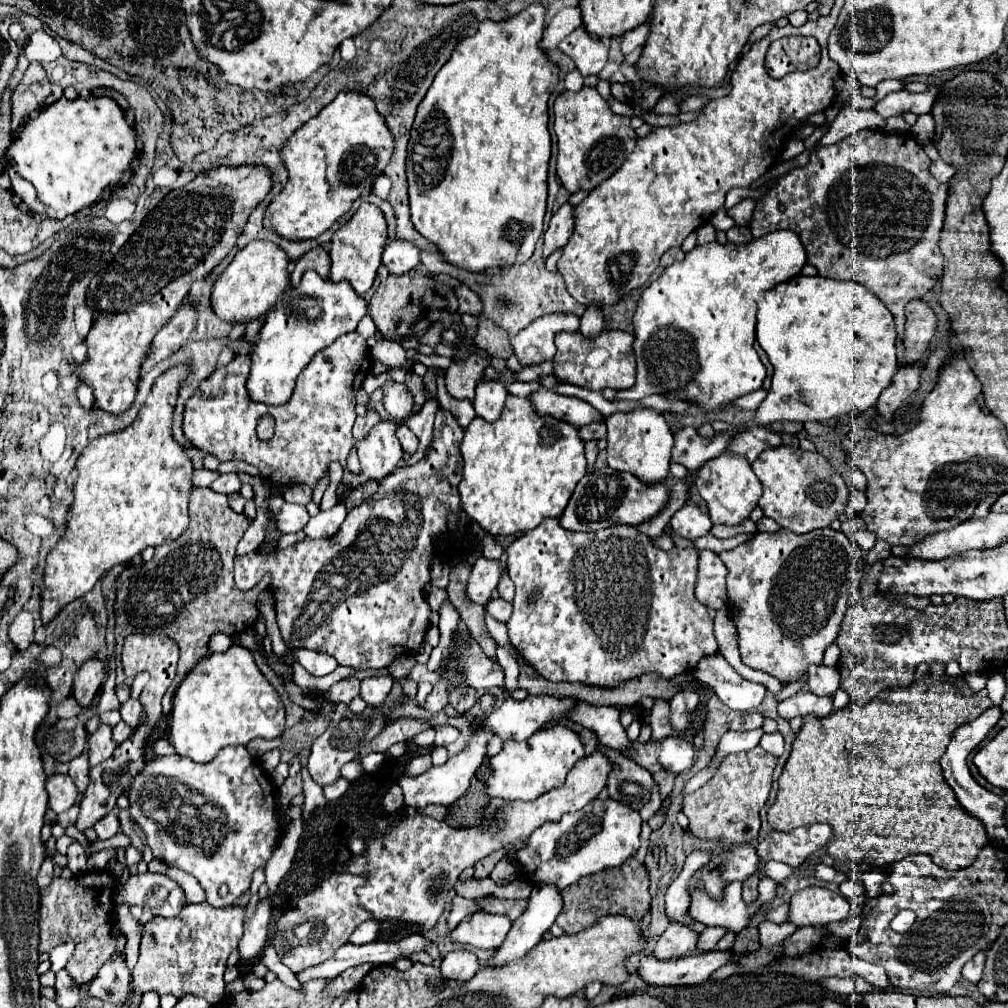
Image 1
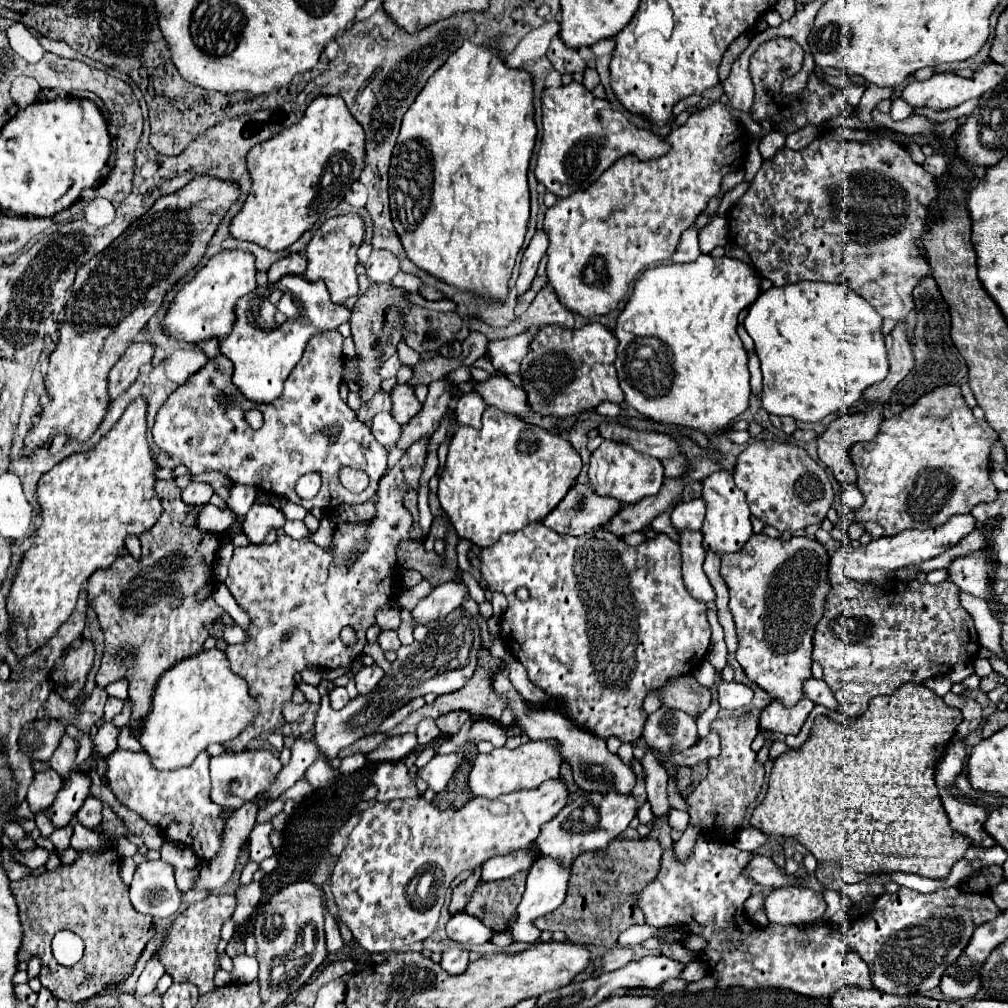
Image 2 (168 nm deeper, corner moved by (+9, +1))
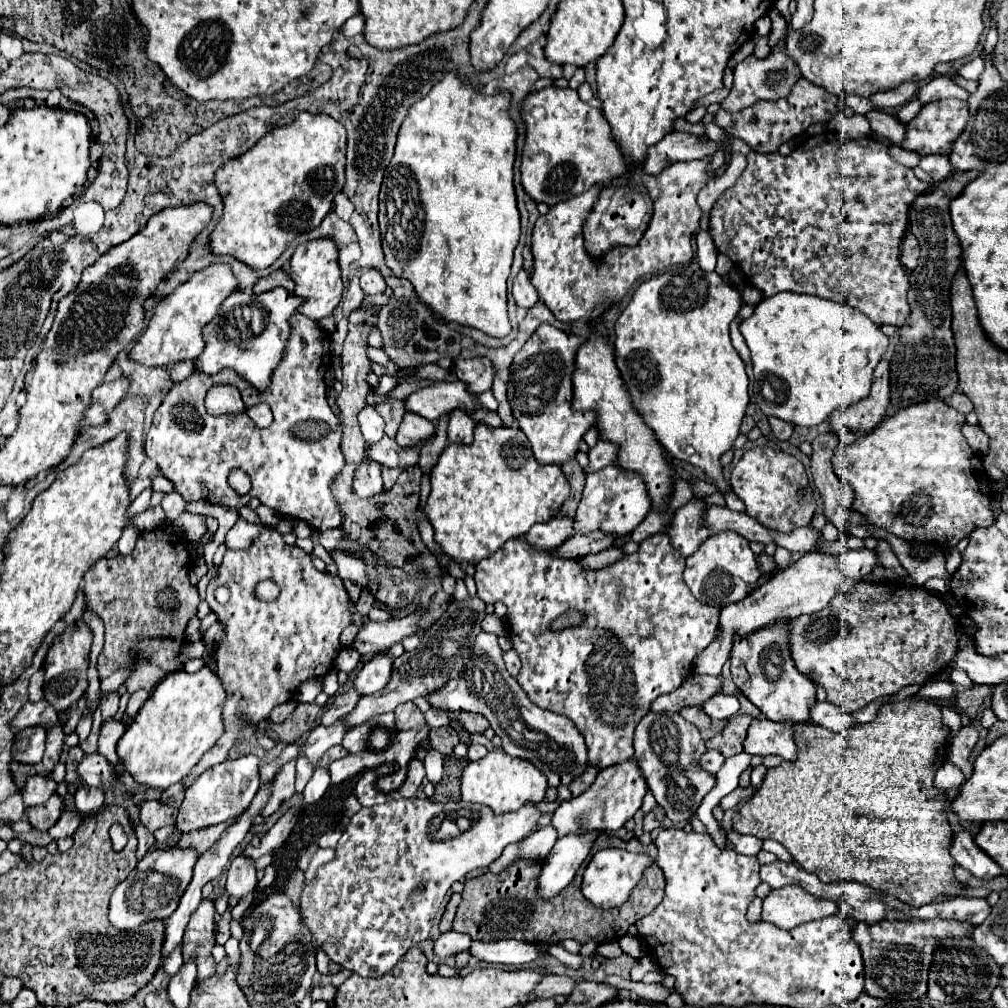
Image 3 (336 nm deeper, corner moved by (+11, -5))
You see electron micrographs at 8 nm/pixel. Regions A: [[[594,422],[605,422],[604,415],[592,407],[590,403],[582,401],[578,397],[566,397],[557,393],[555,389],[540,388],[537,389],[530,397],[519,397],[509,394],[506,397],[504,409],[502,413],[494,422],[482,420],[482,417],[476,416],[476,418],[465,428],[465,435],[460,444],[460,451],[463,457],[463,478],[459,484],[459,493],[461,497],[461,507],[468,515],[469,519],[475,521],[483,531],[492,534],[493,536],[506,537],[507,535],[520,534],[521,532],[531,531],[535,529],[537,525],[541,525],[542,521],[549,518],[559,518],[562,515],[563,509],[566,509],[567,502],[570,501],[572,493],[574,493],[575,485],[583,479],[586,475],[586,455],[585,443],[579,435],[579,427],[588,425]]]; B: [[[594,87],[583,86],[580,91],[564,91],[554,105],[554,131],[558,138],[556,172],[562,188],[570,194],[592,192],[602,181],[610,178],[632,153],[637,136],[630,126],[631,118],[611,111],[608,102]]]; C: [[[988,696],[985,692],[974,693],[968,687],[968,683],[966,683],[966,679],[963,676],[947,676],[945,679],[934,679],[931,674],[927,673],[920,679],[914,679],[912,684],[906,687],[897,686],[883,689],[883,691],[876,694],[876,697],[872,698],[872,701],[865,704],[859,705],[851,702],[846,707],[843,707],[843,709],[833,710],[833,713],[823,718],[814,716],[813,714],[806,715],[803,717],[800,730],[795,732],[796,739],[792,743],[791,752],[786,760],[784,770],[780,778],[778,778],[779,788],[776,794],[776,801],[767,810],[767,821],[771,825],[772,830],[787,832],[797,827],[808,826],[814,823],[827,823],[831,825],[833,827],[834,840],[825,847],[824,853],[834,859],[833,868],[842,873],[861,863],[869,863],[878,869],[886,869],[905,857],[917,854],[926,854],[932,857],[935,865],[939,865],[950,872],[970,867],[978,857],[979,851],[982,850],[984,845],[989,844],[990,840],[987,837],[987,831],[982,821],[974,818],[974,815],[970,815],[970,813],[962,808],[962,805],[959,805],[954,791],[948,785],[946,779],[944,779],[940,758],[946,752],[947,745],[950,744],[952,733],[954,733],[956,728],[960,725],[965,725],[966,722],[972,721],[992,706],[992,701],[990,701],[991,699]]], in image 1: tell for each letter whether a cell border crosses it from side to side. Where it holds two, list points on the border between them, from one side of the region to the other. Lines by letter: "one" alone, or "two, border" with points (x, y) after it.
A: two, border (529, 397), (530, 405), (540, 415), (550, 415), (578, 427)
B: one
C: one

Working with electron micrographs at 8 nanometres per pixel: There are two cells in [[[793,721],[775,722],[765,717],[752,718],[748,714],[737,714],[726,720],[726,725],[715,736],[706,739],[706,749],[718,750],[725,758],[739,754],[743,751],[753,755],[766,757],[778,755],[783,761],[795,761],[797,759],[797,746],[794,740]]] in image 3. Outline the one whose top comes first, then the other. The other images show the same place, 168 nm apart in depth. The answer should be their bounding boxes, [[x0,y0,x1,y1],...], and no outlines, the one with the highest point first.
[[706,714,752,758],[744,717,797,761]]

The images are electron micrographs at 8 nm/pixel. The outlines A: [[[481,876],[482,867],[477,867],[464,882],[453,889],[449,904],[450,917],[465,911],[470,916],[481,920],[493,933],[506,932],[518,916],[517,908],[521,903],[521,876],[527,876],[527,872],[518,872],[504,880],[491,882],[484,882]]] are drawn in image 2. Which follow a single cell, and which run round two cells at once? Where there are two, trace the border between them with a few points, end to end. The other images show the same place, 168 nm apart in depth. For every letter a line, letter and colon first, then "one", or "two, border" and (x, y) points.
A: two, border (482, 879), (474, 887), (468, 901), (462, 908), (463, 910)

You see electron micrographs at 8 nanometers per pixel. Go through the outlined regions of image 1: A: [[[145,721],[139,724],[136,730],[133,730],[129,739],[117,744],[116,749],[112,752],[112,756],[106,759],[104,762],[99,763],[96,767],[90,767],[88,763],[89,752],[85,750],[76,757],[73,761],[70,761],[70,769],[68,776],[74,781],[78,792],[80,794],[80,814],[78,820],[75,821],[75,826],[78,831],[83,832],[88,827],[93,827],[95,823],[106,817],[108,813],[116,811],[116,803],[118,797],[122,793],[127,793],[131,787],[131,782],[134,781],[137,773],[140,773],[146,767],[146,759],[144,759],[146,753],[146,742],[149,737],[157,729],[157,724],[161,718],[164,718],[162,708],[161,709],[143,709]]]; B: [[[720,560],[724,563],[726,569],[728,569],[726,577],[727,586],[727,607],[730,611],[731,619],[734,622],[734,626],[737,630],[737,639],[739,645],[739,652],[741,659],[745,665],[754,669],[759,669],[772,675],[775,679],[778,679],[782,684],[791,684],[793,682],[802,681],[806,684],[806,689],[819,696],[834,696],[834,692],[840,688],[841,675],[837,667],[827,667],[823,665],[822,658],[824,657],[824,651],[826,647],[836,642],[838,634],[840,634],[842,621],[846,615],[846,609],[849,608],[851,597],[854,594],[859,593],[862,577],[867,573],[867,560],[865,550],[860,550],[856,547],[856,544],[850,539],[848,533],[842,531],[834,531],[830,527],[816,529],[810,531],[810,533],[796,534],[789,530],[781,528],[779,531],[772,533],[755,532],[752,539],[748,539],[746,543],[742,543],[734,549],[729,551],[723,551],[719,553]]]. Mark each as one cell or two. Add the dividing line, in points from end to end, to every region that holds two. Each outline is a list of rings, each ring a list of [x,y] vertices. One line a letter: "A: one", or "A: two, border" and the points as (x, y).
A: two, border (91, 767), (88, 771), (89, 782), (80, 795)
B: two, border (821, 664), (811, 664), (807, 668), (806, 681)

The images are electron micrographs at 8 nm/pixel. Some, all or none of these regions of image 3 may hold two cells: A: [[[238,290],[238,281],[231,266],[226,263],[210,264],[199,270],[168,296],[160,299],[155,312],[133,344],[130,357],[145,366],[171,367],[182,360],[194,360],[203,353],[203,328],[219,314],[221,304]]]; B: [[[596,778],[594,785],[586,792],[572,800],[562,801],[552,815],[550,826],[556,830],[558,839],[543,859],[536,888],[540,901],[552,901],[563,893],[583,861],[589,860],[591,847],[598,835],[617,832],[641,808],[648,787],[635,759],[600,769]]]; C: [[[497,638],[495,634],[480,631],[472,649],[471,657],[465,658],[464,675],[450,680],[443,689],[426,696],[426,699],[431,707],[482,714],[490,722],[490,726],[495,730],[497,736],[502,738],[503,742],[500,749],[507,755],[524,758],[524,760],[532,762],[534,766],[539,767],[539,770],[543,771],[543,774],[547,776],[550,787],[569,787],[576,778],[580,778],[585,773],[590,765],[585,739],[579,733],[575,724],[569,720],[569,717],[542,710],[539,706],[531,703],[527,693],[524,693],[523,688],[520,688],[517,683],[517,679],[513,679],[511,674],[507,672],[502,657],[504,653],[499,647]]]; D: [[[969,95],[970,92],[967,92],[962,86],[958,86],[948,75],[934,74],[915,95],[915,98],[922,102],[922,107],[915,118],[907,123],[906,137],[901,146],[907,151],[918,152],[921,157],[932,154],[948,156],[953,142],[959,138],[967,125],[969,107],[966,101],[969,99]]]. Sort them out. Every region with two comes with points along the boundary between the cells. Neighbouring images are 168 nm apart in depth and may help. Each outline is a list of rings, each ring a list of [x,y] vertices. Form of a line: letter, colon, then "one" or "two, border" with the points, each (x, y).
A: one
B: two, border (597, 835), (594, 832), (585, 832), (581, 835), (568, 834), (558, 838)
C: one
D: two, border (965, 101), (948, 97), (922, 105)

